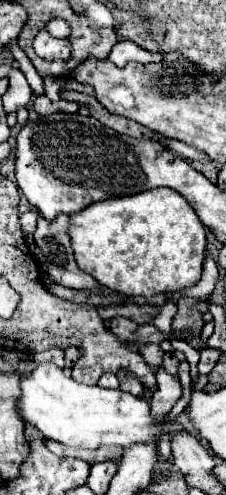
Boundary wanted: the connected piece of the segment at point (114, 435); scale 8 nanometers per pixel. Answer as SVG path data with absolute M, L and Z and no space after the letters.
M39 362L39 364L33 368L33 372L17 372L17 376L19 376L19 388L21 388L21 396L19 396L19 400L17 400L17 410L19 410L21 420L23 420L25 424L31 424L33 428L37 428L45 438L53 438L53 440L59 438L59 442L65 444L65 446L71 446L71 448L89 448L89 450L95 450L95 448L105 446L105 444L109 444L109 446L129 446L129 444L133 444L133 442L149 442L153 436L159 440L159 436L161 436L161 432L163 432L163 422L165 422L165 418L155 424L155 422L149 418L149 402L147 402L147 400L137 398L137 396L133 396L133 394L129 394L129 392L123 392L123 390L107 390L107 388L101 388L101 386L81 384L81 382L73 380L73 378L67 374L65 368L59 368L59 366L55 366L53 362Z

